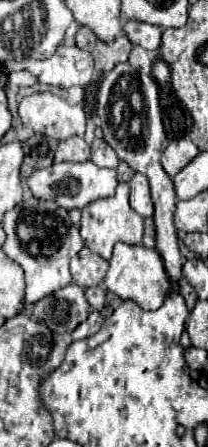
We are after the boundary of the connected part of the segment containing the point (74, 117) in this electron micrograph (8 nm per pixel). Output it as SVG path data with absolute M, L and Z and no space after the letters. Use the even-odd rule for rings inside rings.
M33 93L21 99L19 103L19 117L23 125L31 127L35 133L51 137L51 139L67 139L67 137L83 137L85 133L85 111L79 105L69 105L65 99L53 95L53 93Z

